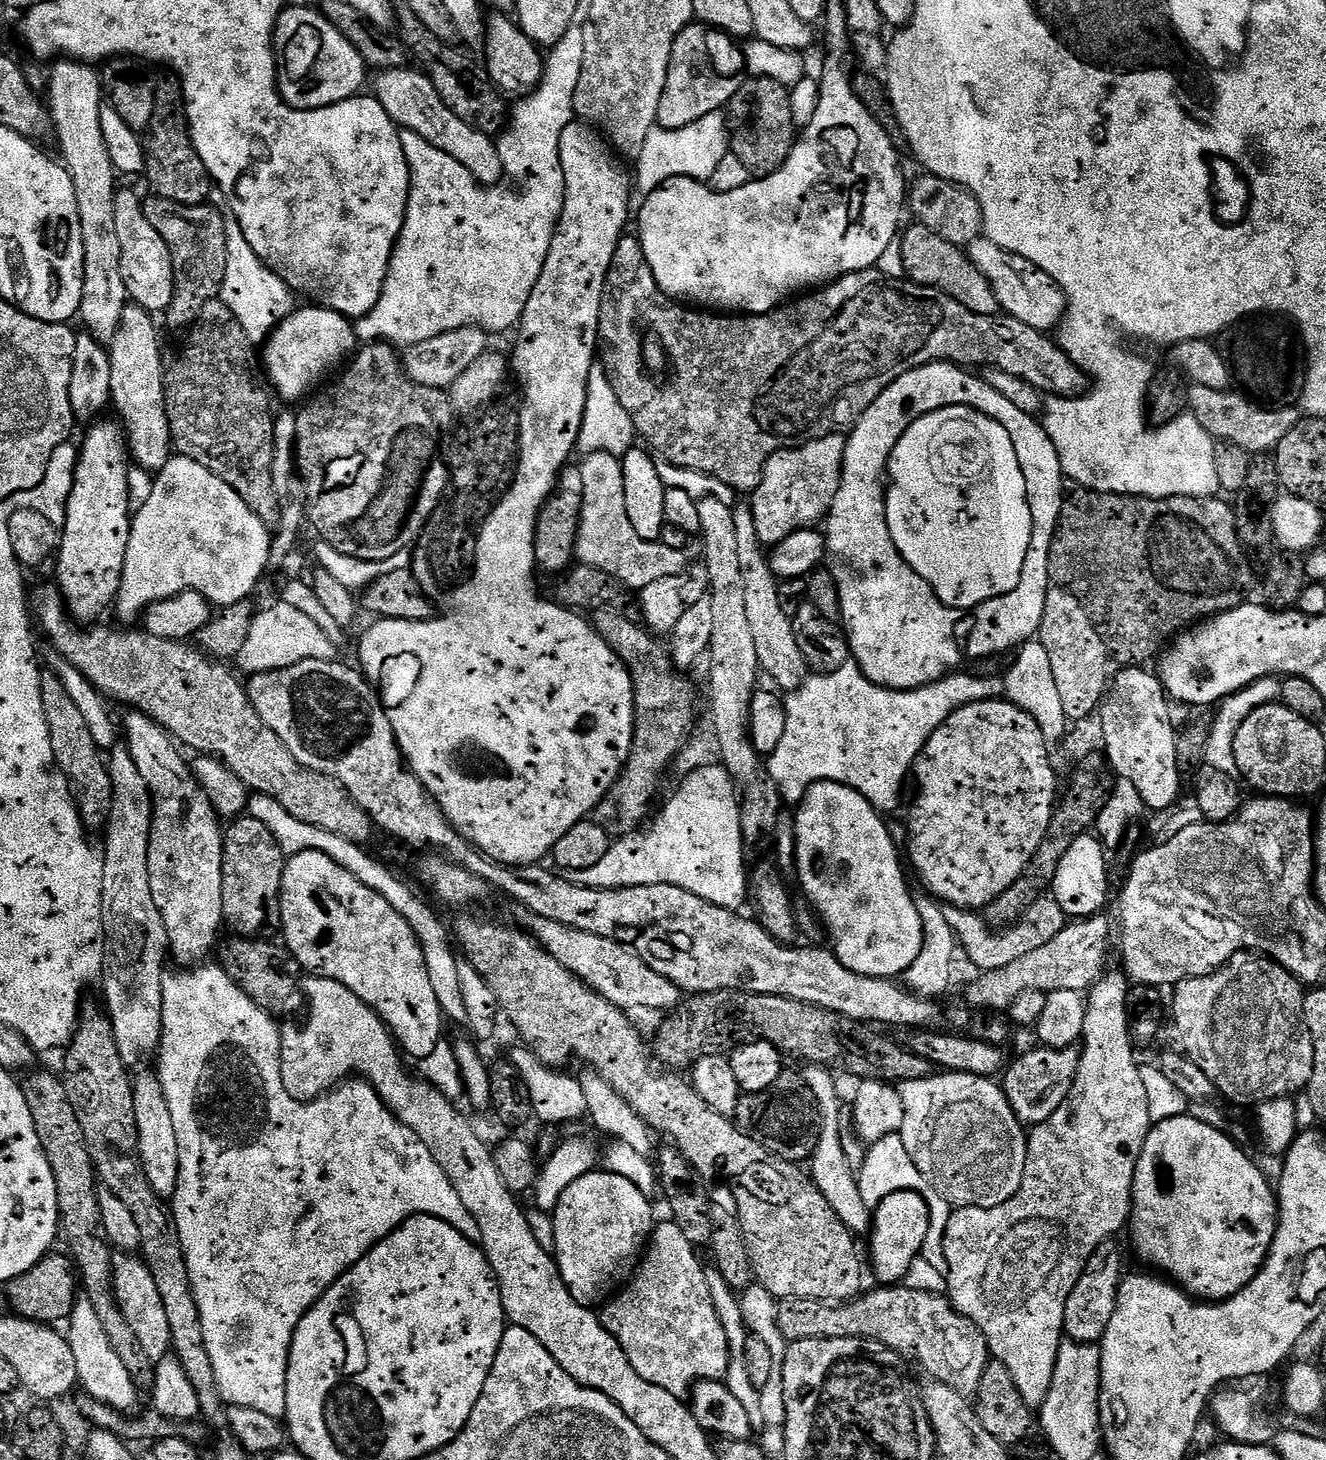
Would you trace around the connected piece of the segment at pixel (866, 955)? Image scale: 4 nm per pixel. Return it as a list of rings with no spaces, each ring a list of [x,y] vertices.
[[[820,780],[804,791],[796,812],[796,873],[808,895],[807,903],[822,921],[826,936],[832,939],[831,951],[850,970],[863,976],[900,978],[922,950],[924,934],[913,889],[908,889],[896,844],[884,825],[885,817],[858,790],[838,783]]]

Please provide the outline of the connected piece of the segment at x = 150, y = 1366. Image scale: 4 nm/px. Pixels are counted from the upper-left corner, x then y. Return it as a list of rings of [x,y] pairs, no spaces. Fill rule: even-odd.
[[[29,1071],[25,1075],[29,1076],[22,1080],[22,1087],[26,1106],[30,1106],[30,1118],[34,1118],[34,1130],[38,1130],[38,1142],[42,1142],[42,1150],[46,1150],[50,1170],[54,1170],[54,1186],[58,1186],[60,1226],[63,1239],[64,1236],[68,1239],[67,1251],[76,1265],[86,1299],[94,1302],[94,1311],[102,1322],[102,1330],[106,1330],[106,1338],[110,1338],[110,1346],[114,1346],[118,1358],[122,1358],[130,1378],[134,1378],[137,1389],[151,1389],[156,1380],[157,1361],[152,1360],[150,1354],[146,1354],[138,1334],[134,1334],[130,1322],[126,1322],[126,1314],[122,1314],[114,1292],[114,1249],[108,1242],[106,1226],[102,1226],[96,1166],[90,1158],[90,1150],[86,1146],[78,1114],[66,1094],[63,1079],[57,1073],[55,1076],[52,1072],[36,1071]]]

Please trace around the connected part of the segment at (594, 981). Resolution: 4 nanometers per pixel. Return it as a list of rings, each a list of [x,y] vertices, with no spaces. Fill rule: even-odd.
[[[532,916],[531,935],[539,940],[540,945],[554,958],[558,958],[566,970],[570,970],[582,982],[586,982],[599,996],[606,998],[614,1006],[625,1010],[649,1008],[656,1012],[659,1008],[672,1010],[681,1003],[682,989],[670,978],[650,970],[644,959],[631,947],[620,944],[617,940],[607,940],[598,934],[586,934],[586,930],[574,930],[562,922],[550,918]]]

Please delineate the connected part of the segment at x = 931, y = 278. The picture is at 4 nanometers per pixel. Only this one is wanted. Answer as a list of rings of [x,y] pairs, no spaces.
[[[916,222],[913,225],[913,228],[905,227],[899,237],[905,277],[914,284],[937,288],[939,292],[954,298],[954,302],[966,306],[966,310],[974,314],[996,316],[1000,312],[998,298],[994,298],[990,282],[986,282],[984,275],[972,265],[965,249],[961,245],[946,242],[946,238],[934,234],[934,230],[922,223]]]

